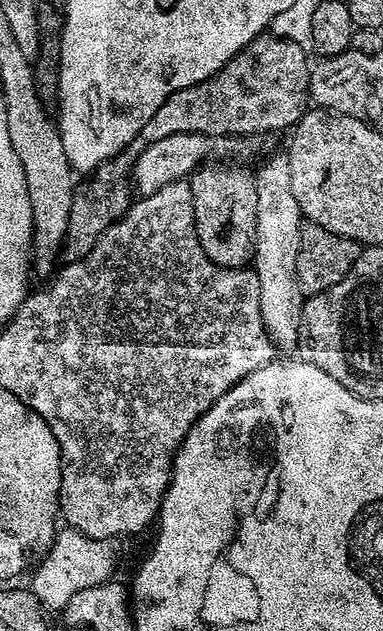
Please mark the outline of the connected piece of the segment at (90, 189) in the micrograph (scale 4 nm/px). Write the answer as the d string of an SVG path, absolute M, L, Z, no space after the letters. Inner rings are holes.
M140 140L132 141L128 151L103 162L92 176L82 180L85 181L82 185L80 182L74 188L69 212L69 232L65 234L63 246L66 262L80 261L81 258L87 256L91 247L95 247L95 243L105 234L109 226L114 225L129 210L131 196L129 197L130 186L127 184L127 178L133 171L134 155L139 154L142 148ZM125 181L127 186L125 186Z

